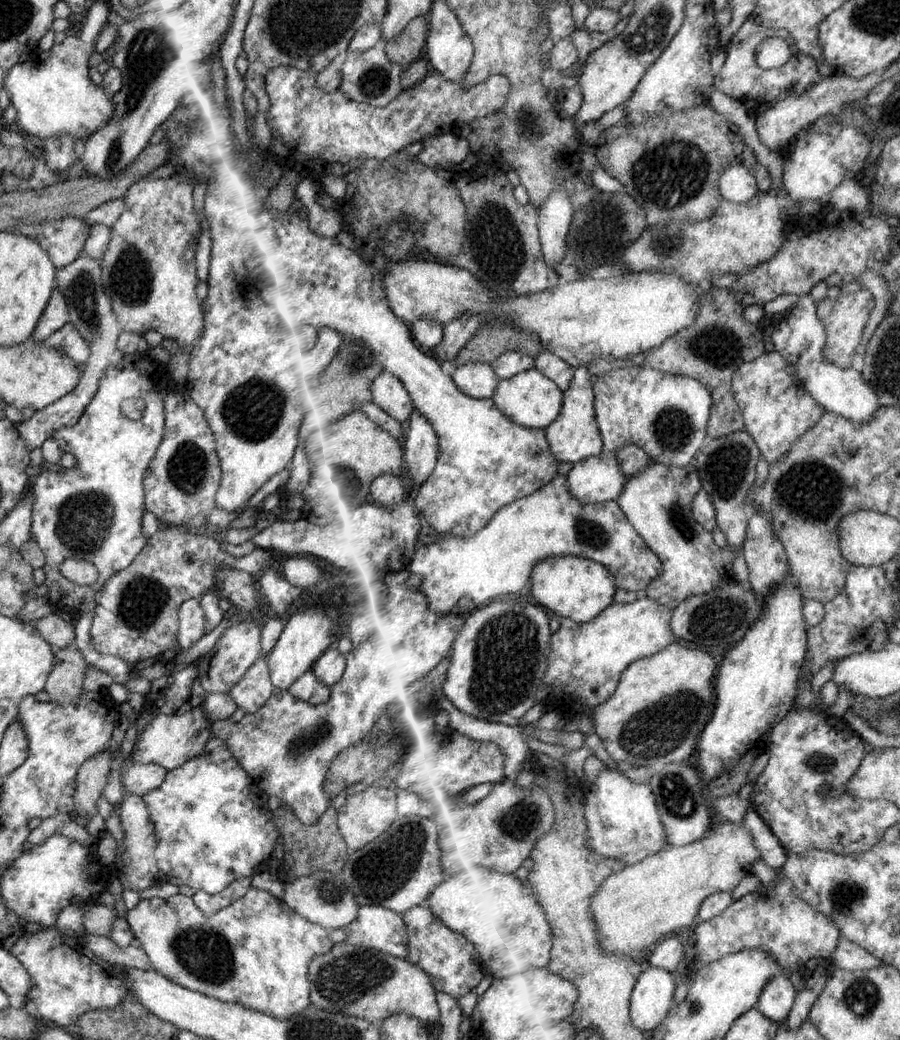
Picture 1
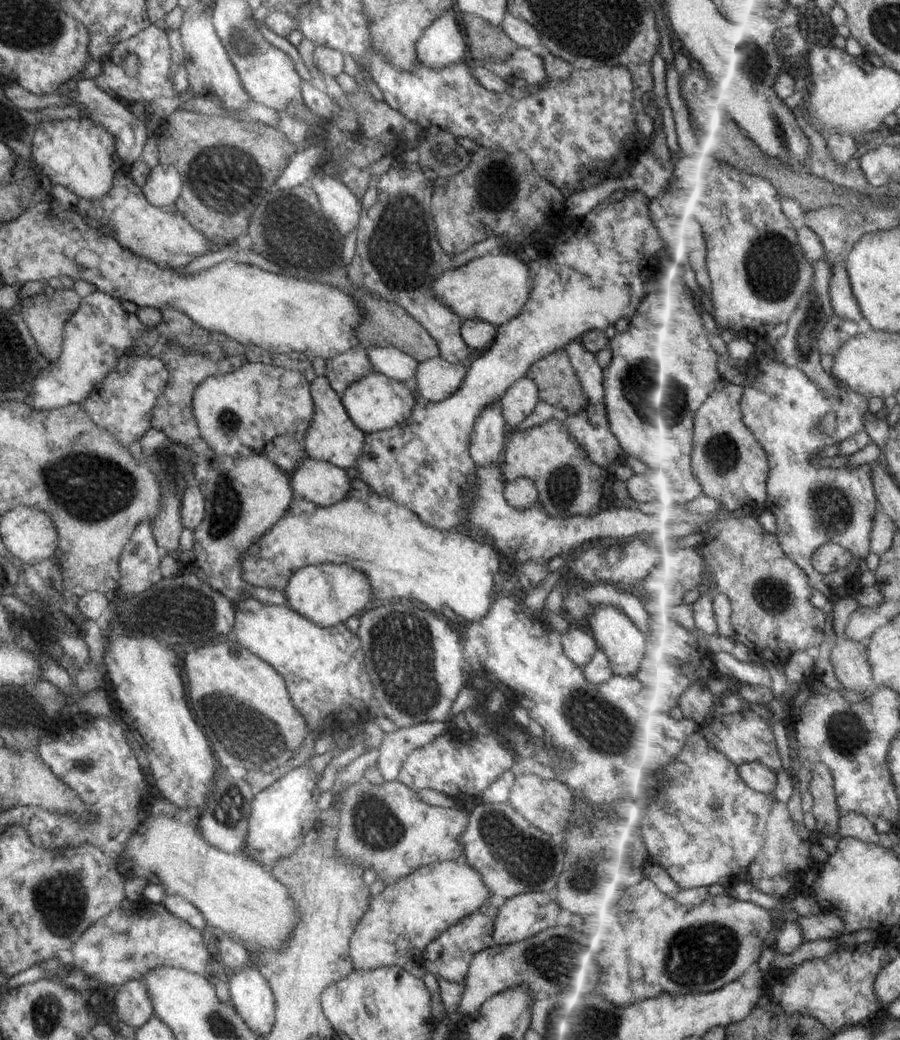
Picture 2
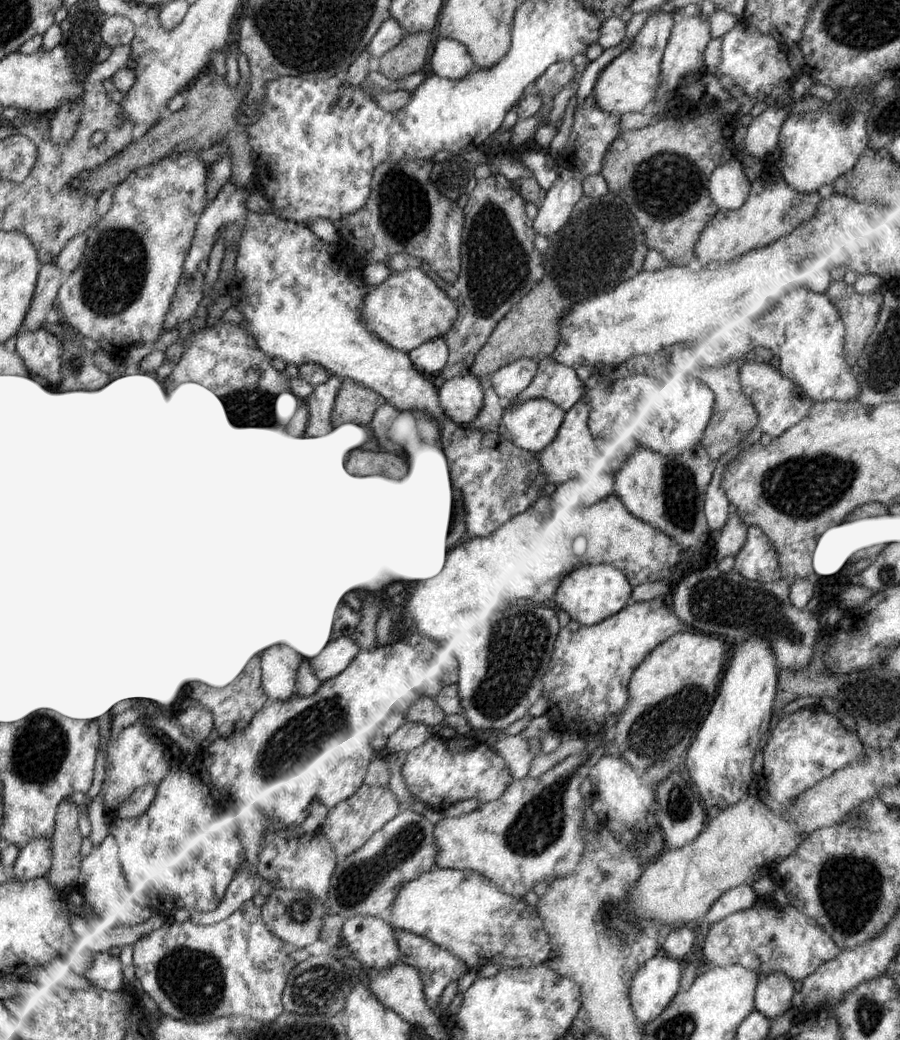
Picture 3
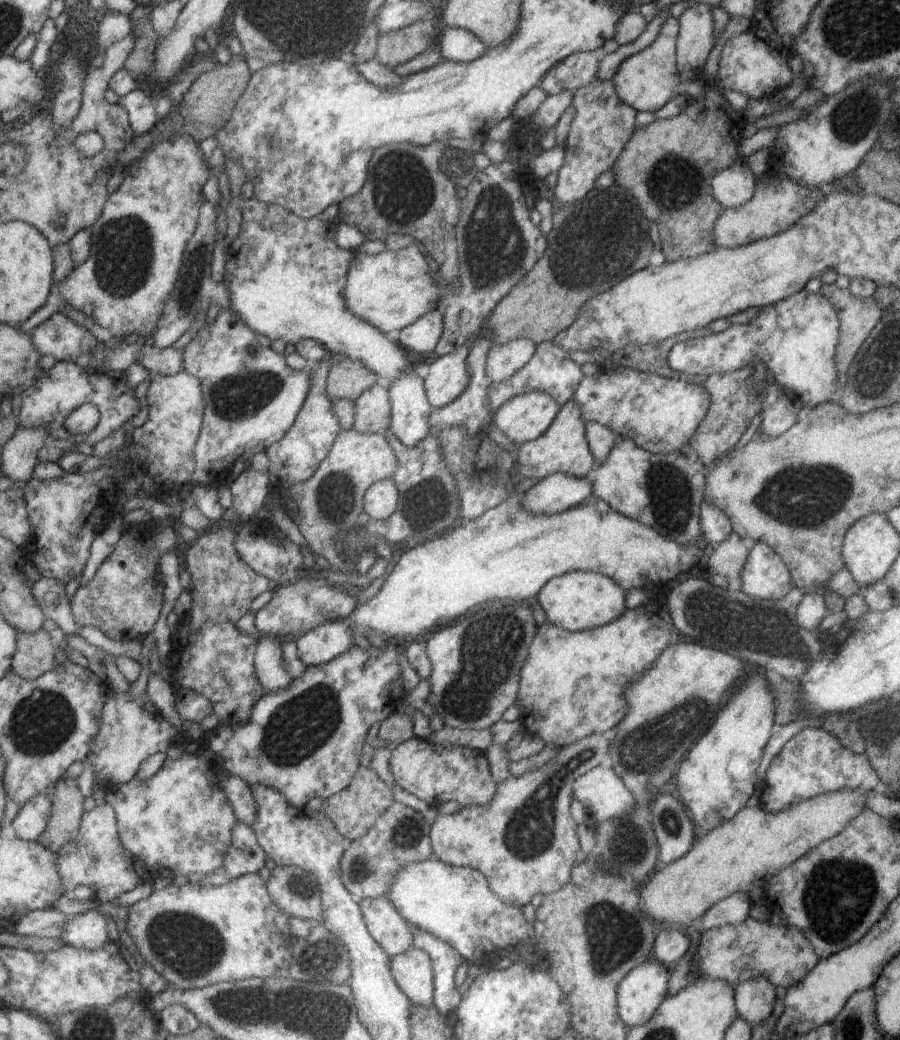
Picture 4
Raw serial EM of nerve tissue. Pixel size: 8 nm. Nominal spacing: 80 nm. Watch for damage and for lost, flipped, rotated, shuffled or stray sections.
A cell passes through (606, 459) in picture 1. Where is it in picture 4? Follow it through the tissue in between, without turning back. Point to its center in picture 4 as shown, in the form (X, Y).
(561, 492)

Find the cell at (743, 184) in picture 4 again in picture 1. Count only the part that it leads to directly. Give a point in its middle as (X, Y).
(737, 185)

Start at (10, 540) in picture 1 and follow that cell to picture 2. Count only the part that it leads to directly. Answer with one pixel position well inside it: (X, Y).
(894, 507)

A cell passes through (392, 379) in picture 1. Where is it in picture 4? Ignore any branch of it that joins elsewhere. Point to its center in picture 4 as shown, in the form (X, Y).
(373, 410)

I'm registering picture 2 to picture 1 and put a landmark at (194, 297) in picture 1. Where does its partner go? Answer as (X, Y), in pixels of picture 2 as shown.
(708, 292)

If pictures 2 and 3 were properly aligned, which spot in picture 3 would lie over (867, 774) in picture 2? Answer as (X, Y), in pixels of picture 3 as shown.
(26, 800)

